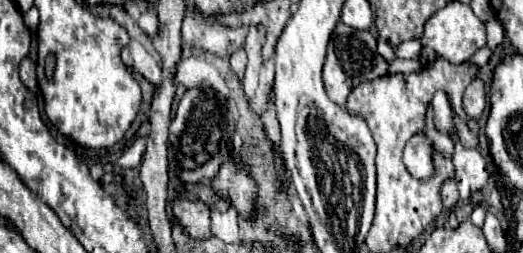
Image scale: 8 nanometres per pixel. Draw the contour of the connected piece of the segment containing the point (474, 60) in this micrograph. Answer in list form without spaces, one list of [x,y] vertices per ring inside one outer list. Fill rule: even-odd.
[[[484,46],[481,49],[477,50],[473,56],[467,61],[469,64],[474,64],[478,66],[483,66],[487,64],[491,56],[491,51],[488,46]]]

